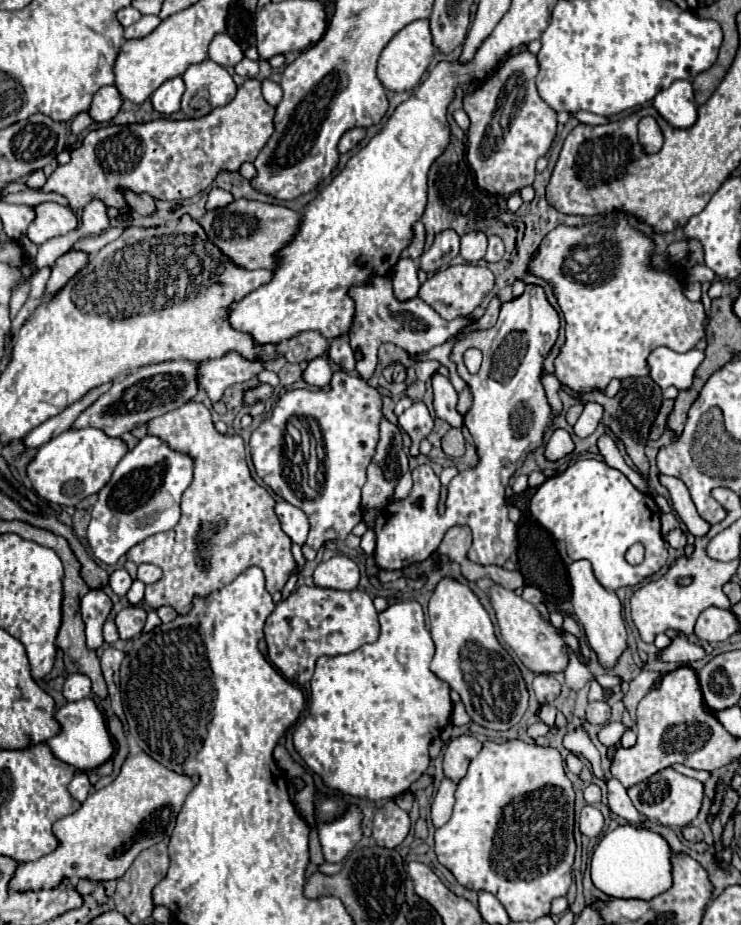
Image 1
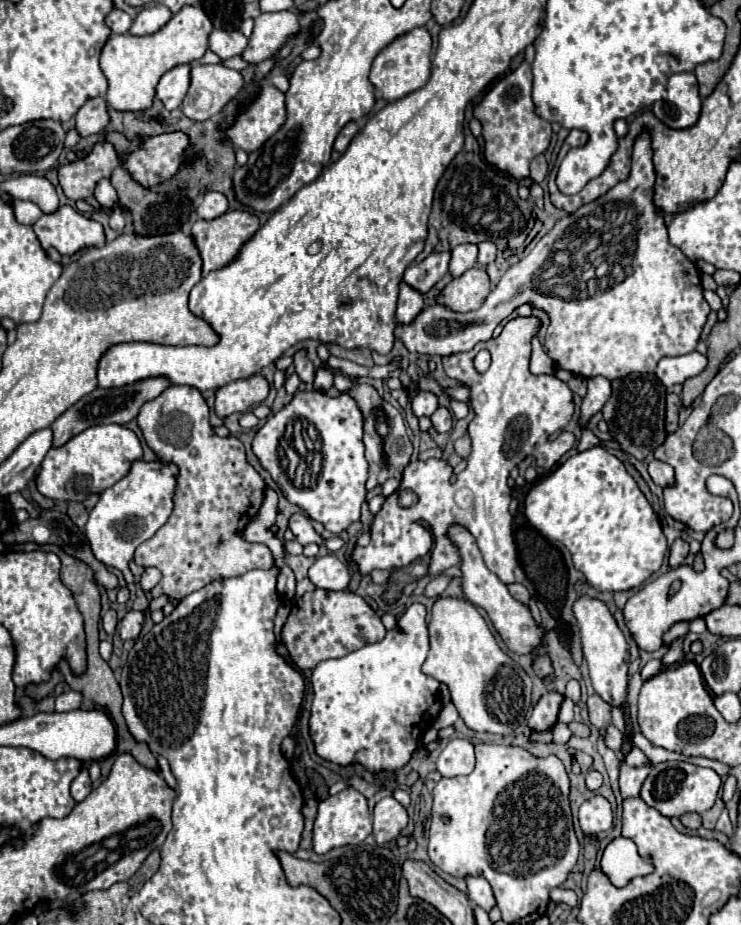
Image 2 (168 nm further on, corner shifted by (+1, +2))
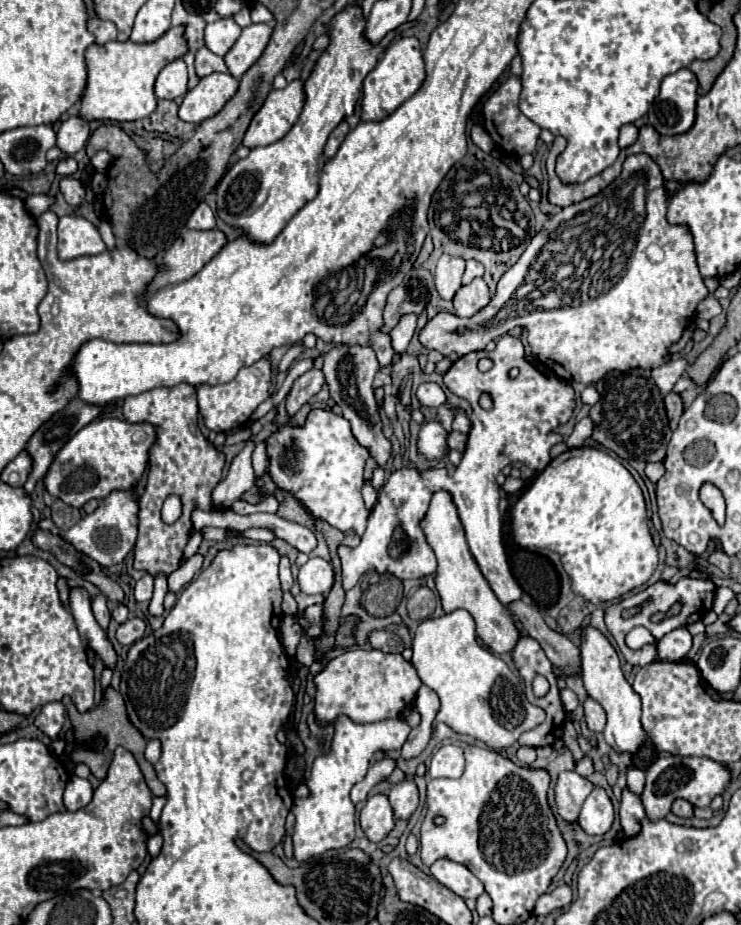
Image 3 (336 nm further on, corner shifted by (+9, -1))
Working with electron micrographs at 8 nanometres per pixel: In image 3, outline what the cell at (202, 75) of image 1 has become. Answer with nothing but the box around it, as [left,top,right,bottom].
[179,74,239,124]

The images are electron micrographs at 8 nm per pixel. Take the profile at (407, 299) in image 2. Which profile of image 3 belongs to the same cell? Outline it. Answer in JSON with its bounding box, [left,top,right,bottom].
[389,314,417,352]

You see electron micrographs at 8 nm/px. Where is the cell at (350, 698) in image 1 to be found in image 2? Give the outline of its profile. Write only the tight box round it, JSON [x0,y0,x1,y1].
[309,603,441,771]

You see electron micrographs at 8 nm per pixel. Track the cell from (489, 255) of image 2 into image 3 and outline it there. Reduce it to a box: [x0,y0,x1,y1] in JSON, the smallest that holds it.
[463,260,483,284]

